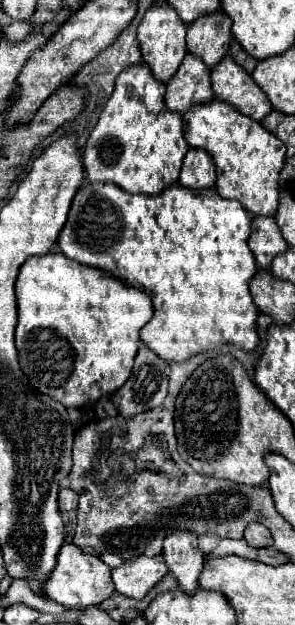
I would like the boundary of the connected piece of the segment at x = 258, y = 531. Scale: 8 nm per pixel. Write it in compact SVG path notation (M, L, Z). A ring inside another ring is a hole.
M249 524L245 528L245 540L249 546L253 548L267 548L267 546L273 546L273 538L269 534L269 530L261 524Z

